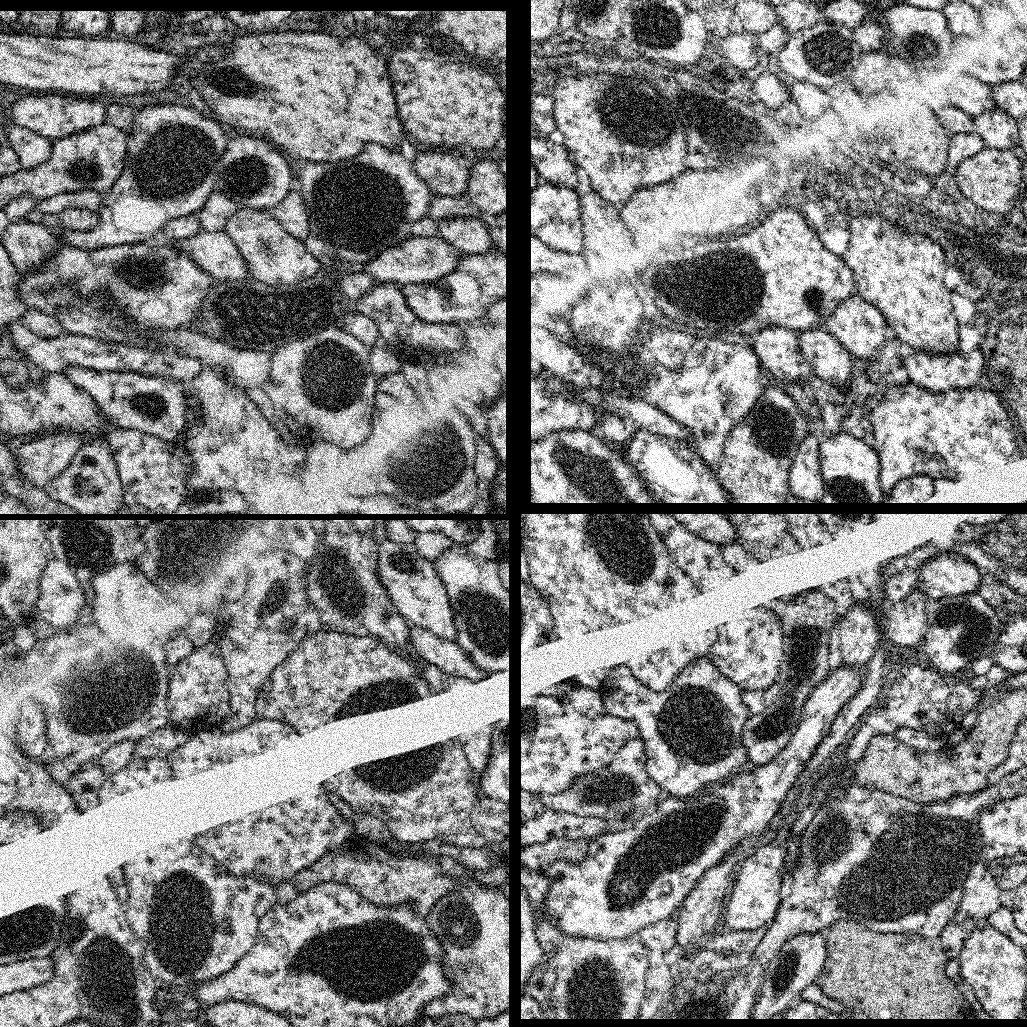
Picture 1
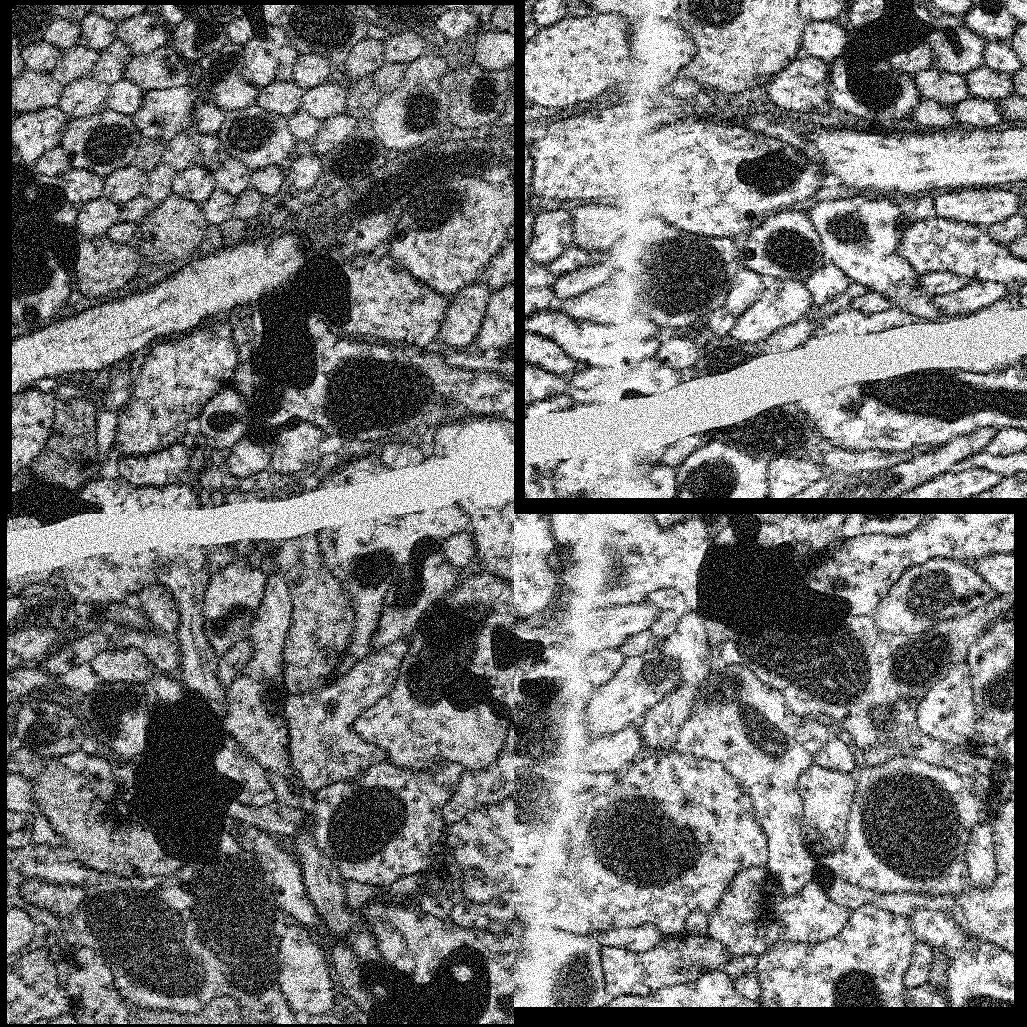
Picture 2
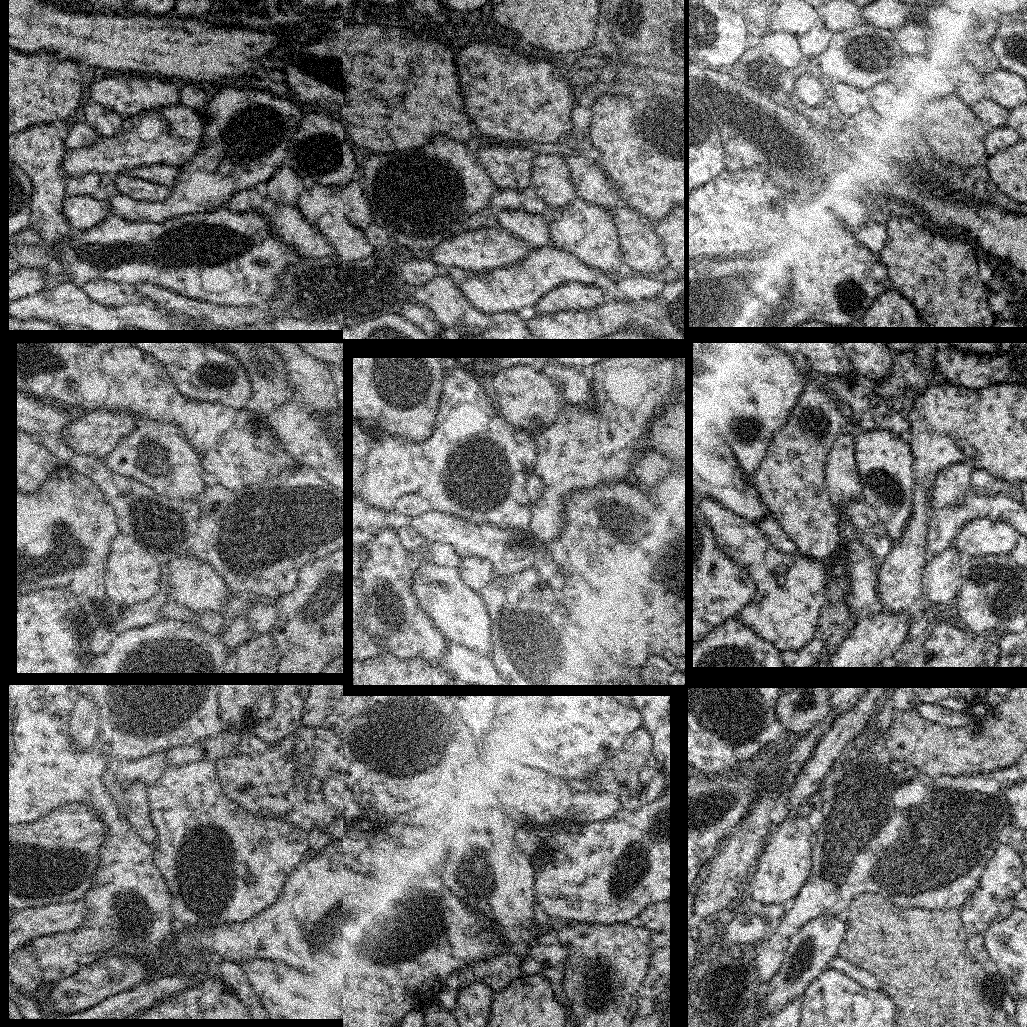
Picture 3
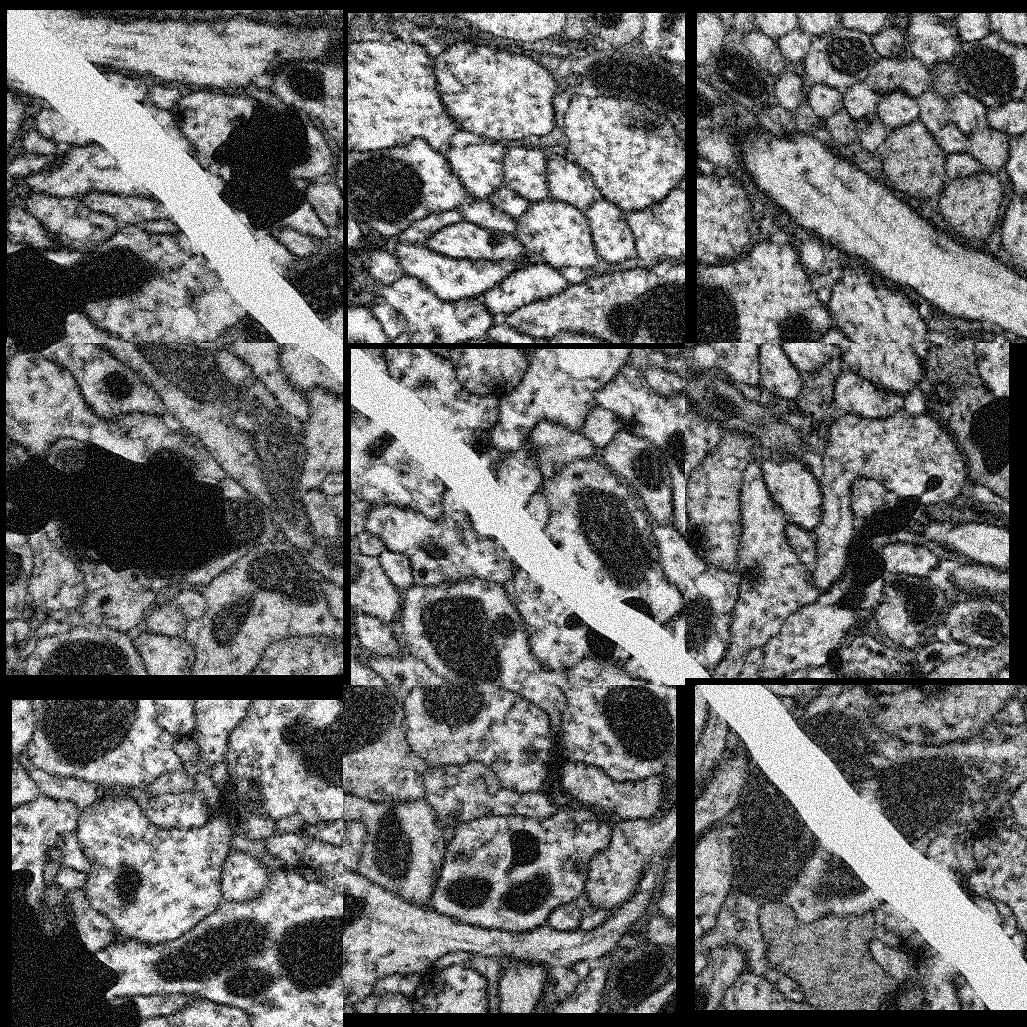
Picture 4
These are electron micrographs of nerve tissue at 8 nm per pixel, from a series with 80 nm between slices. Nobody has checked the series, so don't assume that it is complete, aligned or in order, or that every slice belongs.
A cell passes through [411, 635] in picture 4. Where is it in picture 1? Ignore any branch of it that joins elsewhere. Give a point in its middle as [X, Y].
[500, 632]

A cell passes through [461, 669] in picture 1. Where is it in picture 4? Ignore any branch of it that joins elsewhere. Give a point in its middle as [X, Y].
[372, 632]

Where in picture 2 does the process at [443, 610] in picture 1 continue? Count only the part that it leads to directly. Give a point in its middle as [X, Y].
[644, 680]

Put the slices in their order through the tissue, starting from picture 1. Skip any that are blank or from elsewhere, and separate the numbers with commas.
1, 3, 2, 4

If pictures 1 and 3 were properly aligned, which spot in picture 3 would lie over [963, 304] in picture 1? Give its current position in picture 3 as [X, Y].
[998, 298]

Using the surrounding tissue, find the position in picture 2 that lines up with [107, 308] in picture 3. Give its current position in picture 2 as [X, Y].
[1005, 454]

